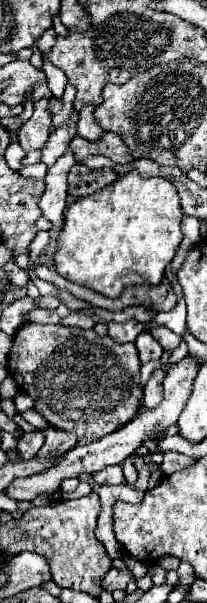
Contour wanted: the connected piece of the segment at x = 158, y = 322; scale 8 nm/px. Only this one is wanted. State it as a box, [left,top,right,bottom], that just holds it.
[145,298,186,337]

